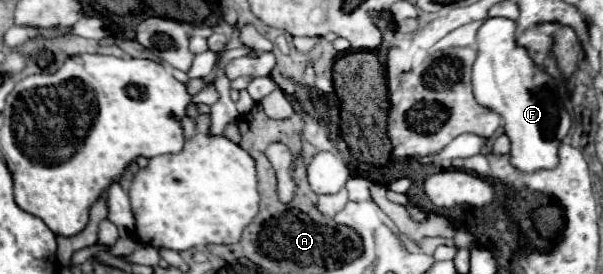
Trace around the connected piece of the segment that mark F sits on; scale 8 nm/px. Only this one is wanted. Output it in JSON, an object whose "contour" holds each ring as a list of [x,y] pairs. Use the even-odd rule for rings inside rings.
{"contour":[[[487,18],[477,32],[477,48],[479,48],[479,56],[473,64],[473,94],[479,104],[503,116],[505,134],[511,140],[511,152],[509,152],[511,166],[521,170],[523,174],[533,174],[539,170],[553,170],[559,164],[559,154],[557,154],[559,144],[561,144],[559,138],[565,138],[571,128],[571,116],[565,112],[563,104],[555,96],[553,78],[547,72],[543,72],[543,68],[533,64],[527,50],[517,46],[513,20]]]}

